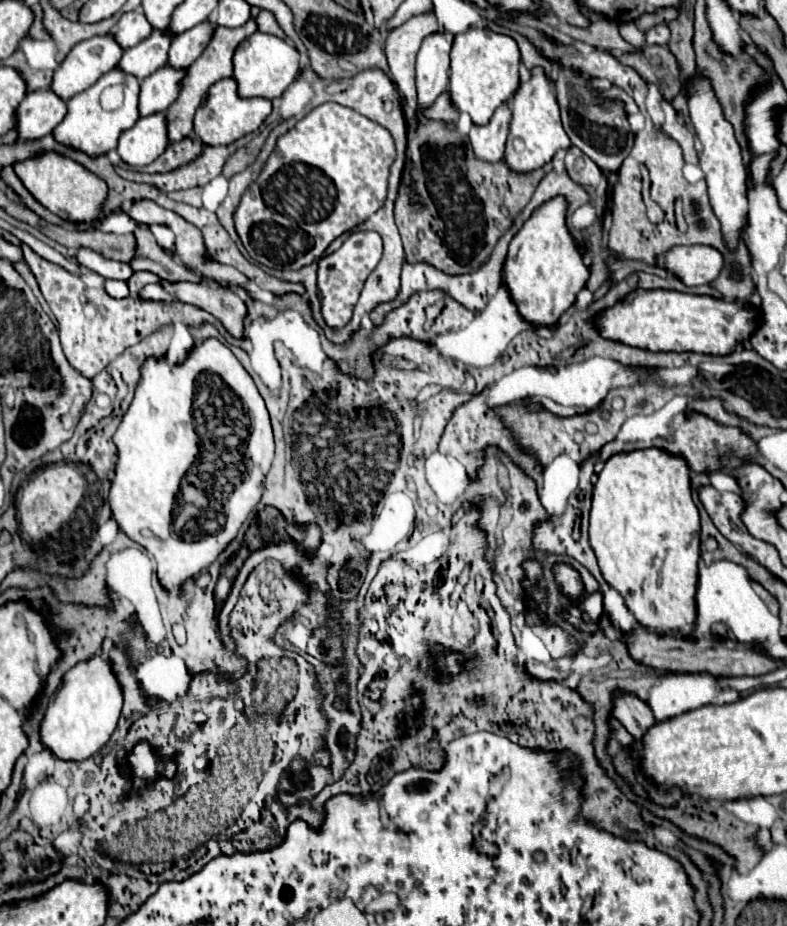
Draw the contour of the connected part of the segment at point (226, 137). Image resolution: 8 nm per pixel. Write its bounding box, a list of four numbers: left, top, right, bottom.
[194,78,272,146]

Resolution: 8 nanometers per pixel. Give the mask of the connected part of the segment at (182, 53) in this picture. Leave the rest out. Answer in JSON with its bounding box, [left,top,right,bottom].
[166,22,214,70]

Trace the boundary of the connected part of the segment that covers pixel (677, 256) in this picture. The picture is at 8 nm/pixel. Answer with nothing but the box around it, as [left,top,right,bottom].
[656,246,724,286]

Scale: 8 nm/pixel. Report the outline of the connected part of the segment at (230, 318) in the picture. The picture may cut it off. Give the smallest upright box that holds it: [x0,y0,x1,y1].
[162,280,248,338]

